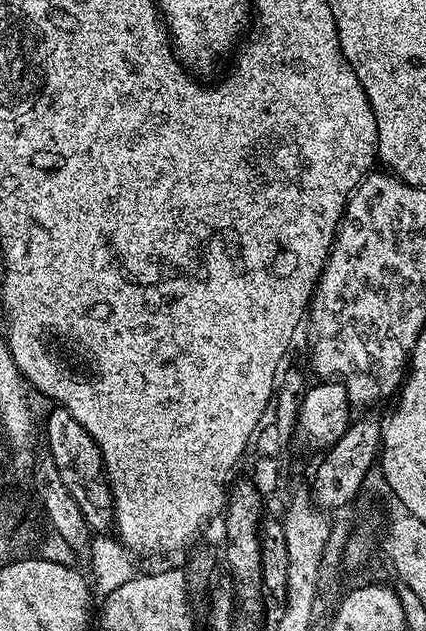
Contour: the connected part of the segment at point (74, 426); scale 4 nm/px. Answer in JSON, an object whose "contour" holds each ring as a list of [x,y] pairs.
{"contour":[[[53,408],[48,417],[48,449],[54,459],[54,467],[58,467],[58,475],[66,483],[66,491],[74,497],[74,503],[82,507],[82,515],[93,530],[99,531],[104,524],[113,520],[112,491],[108,487],[108,479],[104,475],[104,460],[100,454],[100,445],[94,443],[81,425],[74,420],[68,409]]]}

